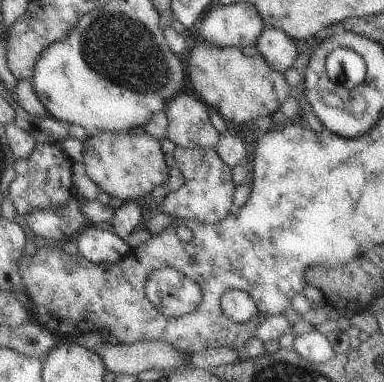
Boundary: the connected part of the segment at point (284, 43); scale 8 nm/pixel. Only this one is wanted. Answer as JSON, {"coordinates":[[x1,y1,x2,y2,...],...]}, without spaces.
{"coordinates":[[265,25,255,44,265,63,278,72,285,72,292,67,298,56,295,40,283,30]]}

